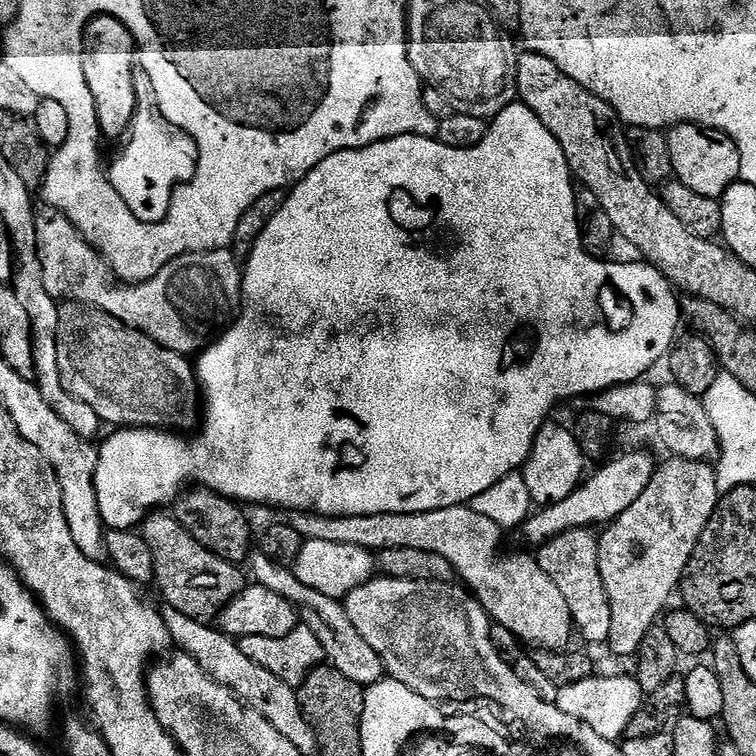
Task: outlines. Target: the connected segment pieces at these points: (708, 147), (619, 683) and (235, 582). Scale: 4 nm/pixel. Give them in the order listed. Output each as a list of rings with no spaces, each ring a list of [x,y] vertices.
[[[677,124],[667,129],[672,175],[682,186],[711,200],[719,200],[731,184],[740,180],[740,152],[723,132],[700,128],[696,124]]]
[[[593,674],[582,682],[565,684],[557,687],[554,703],[562,714],[570,714],[570,718],[578,718],[602,734],[602,738],[619,741],[627,733],[634,714],[638,714],[640,705],[644,703],[646,693],[641,690],[640,683],[631,675],[628,676],[600,676]]]
[[[152,514],[143,521],[142,535],[154,558],[155,587],[160,587],[167,607],[203,624],[215,621],[227,604],[244,591],[246,581],[237,565],[226,562],[203,548],[186,534],[175,515]]]

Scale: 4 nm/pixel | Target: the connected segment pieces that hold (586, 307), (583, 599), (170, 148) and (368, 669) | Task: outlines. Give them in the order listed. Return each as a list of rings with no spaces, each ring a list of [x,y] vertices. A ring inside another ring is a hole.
[[[510,102],[510,103],[508,103],[508,105],[507,105],[507,106],[505,106],[505,107],[504,107],[504,109],[502,109],[502,111],[501,111],[501,112],[499,112],[499,113],[498,113],[498,115],[496,115],[496,116],[493,116],[493,117],[491,117],[491,120],[490,120],[490,123],[489,123],[489,126],[488,126],[488,133],[487,133],[487,134],[486,134],[486,138],[482,138],[482,142],[478,142],[478,146],[474,146],[474,147],[473,147],[473,148],[451,148],[451,147],[450,147],[450,146],[446,146],[446,145],[445,145],[445,144],[442,144],[442,143],[440,143],[440,141],[439,141],[439,140],[437,140],[437,139],[435,139],[435,138],[433,138],[433,137],[431,137],[431,136],[409,136],[409,135],[407,135],[407,134],[401,134],[401,135],[399,135],[399,136],[392,136],[392,137],[391,137],[391,138],[390,138],[390,139],[389,139],[389,140],[379,140],[379,142],[377,142],[377,143],[376,143],[376,144],[368,144],[368,145],[366,145],[366,146],[365,146],[365,147],[364,147],[364,148],[351,148],[351,149],[350,149],[350,150],[346,150],[346,151],[345,151],[345,152],[335,152],[335,153],[334,153],[334,154],[330,154],[330,158],[326,158],[326,159],[325,159],[325,160],[323,160],[323,161],[322,161],[322,162],[318,162],[318,166],[314,166],[314,170],[310,170],[310,171],[309,171],[309,172],[307,172],[307,174],[306,174],[306,175],[304,175],[304,177],[303,177],[303,178],[301,178],[301,180],[300,180],[300,183],[299,183],[299,184],[297,184],[297,185],[295,185],[295,187],[293,187],[293,188],[292,188],[292,189],[291,189],[291,191],[289,191],[289,192],[288,192],[288,193],[287,193],[287,195],[285,195],[285,198],[284,198],[284,201],[283,201],[283,202],[282,202],[282,206],[281,206],[281,207],[280,207],[280,209],[279,209],[279,210],[278,210],[278,214],[274,214],[274,218],[270,218],[270,222],[269,222],[269,223],[268,223],[268,225],[267,225],[267,226],[266,226],[266,230],[262,230],[262,234],[261,234],[261,235],[260,235],[260,237],[258,237],[258,239],[256,239],[256,245],[254,245],[254,247],[253,247],[253,248],[252,248],[252,251],[251,251],[251,252],[249,252],[249,253],[247,253],[247,256],[246,256],[246,260],[248,260],[248,265],[247,265],[247,264],[246,264],[246,263],[245,263],[245,264],[244,264],[244,265],[243,265],[243,268],[242,268],[242,283],[241,283],[241,286],[240,286],[240,298],[239,298],[239,303],[238,303],[238,311],[237,311],[237,312],[236,312],[236,313],[235,313],[235,316],[234,316],[234,319],[233,319],[233,320],[232,320],[232,321],[231,321],[231,323],[229,323],[229,325],[228,325],[228,327],[227,327],[227,329],[226,329],[226,331],[225,331],[225,332],[224,332],[224,333],[223,333],[223,335],[221,335],[221,336],[220,336],[220,337],[219,337],[219,339],[217,339],[217,340],[216,340],[216,341],[215,341],[215,342],[213,342],[213,343],[211,343],[211,344],[209,344],[209,345],[208,345],[208,347],[207,347],[207,348],[205,348],[205,349],[204,349],[204,351],[203,351],[203,352],[201,352],[201,353],[199,353],[199,356],[198,356],[198,361],[199,361],[199,360],[200,360],[200,368],[199,368],[199,364],[198,364],[198,384],[199,384],[199,387],[200,387],[200,388],[201,388],[201,389],[202,389],[202,400],[203,400],[203,403],[204,403],[204,400],[205,400],[205,402],[206,402],[206,403],[208,403],[208,413],[206,413],[206,414],[205,414],[205,416],[204,416],[204,433],[202,433],[202,434],[201,434],[201,436],[196,436],[196,437],[194,437],[194,438],[193,438],[193,440],[192,440],[192,441],[190,441],[190,442],[189,442],[189,444],[187,444],[187,442],[186,442],[186,441],[184,441],[184,440],[183,440],[183,438],[182,438],[182,437],[180,437],[180,436],[183,436],[183,435],[180,435],[180,434],[173,434],[173,433],[172,433],[172,432],[171,432],[171,431],[168,431],[168,430],[145,430],[145,429],[142,429],[142,428],[125,428],[125,429],[123,429],[123,430],[116,430],[116,431],[113,431],[113,432],[116,432],[116,433],[114,433],[114,434],[113,434],[113,436],[112,436],[112,437],[110,437],[110,438],[109,438],[109,440],[108,440],[108,441],[106,441],[106,442],[105,442],[105,444],[104,444],[104,445],[103,445],[103,444],[102,444],[102,443],[101,443],[101,444],[100,444],[100,445],[99,445],[99,448],[98,448],[98,451],[99,451],[99,453],[100,453],[100,460],[99,460],[99,461],[98,461],[98,462],[97,462],[97,464],[96,464],[96,498],[97,498],[97,500],[98,500],[98,510],[99,510],[99,511],[100,511],[100,517],[101,517],[101,518],[103,518],[103,520],[104,520],[104,527],[105,527],[105,529],[108,529],[108,530],[115,530],[115,531],[118,531],[118,532],[126,532],[126,531],[129,531],[129,530],[132,530],[132,529],[135,529],[135,528],[136,528],[136,527],[137,527],[137,525],[139,525],[139,524],[140,524],[140,523],[141,523],[141,521],[143,521],[143,520],[144,520],[144,519],[145,519],[145,517],[147,517],[147,516],[148,516],[148,515],[149,515],[149,513],[151,513],[151,512],[152,512],[152,511],[153,511],[153,510],[160,510],[160,509],[163,509],[163,508],[160,508],[160,507],[162,507],[162,506],[163,506],[163,504],[168,504],[168,503],[169,503],[169,504],[168,504],[168,505],[171,505],[171,504],[172,504],[172,503],[173,503],[173,501],[175,501],[175,500],[176,500],[176,499],[177,499],[177,497],[179,497],[179,496],[180,496],[180,495],[181,495],[181,492],[182,492],[182,489],[183,489],[183,488],[184,488],[184,487],[185,487],[185,485],[184,485],[184,486],[183,486],[183,484],[184,484],[184,483],[186,483],[186,482],[187,482],[187,480],[193,480],[193,482],[194,482],[194,483],[196,483],[196,484],[193,484],[193,485],[196,485],[196,486],[199,486],[199,487],[200,487],[200,488],[201,488],[201,489],[204,489],[204,490],[207,490],[207,491],[209,491],[209,492],[217,492],[217,494],[218,494],[218,495],[219,495],[219,496],[222,496],[222,497],[225,497],[225,498],[227,498],[227,499],[229,499],[229,500],[235,500],[235,501],[237,501],[237,502],[243,502],[243,503],[244,503],[244,504],[245,504],[245,505],[248,505],[248,504],[269,504],[269,506],[270,506],[270,507],[272,507],[272,508],[293,508],[293,509],[292,509],[292,510],[291,510],[291,511],[292,511],[292,512],[293,512],[293,513],[296,513],[296,514],[315,514],[315,515],[318,515],[318,516],[369,516],[369,515],[370,515],[370,514],[418,514],[418,513],[419,513],[419,512],[429,512],[429,511],[430,511],[430,510],[442,510],[442,509],[443,509],[443,508],[453,508],[453,507],[454,507],[454,506],[458,506],[458,505],[459,505],[459,504],[462,504],[462,505],[467,505],[467,504],[468,504],[468,503],[469,503],[469,502],[471,502],[471,500],[473,500],[473,498],[474,498],[474,497],[476,497],[476,496],[477,496],[477,495],[478,495],[478,494],[482,494],[482,490],[490,490],[490,486],[494,486],[494,485],[495,485],[495,484],[496,484],[496,483],[498,483],[498,482],[499,482],[499,481],[500,481],[500,480],[501,480],[501,479],[502,479],[502,478],[506,478],[506,477],[507,477],[507,476],[510,476],[510,475],[513,475],[513,473],[515,473],[515,472],[516,472],[516,471],[517,471],[517,470],[520,470],[520,469],[523,469],[523,466],[524,466],[524,464],[525,464],[525,463],[526,463],[526,462],[527,462],[527,461],[528,461],[528,456],[529,456],[529,454],[531,454],[531,453],[532,453],[532,447],[533,447],[533,446],[534,446],[534,442],[535,442],[535,441],[536,441],[536,435],[537,435],[537,434],[538,434],[538,433],[540,433],[540,430],[541,430],[541,428],[543,428],[543,427],[544,427],[544,425],[545,425],[545,423],[546,423],[546,421],[547,421],[547,420],[548,420],[548,419],[549,419],[549,417],[551,417],[551,416],[548,416],[548,415],[550,415],[550,414],[551,414],[551,412],[552,412],[552,407],[554,407],[554,406],[555,406],[555,404],[560,404],[560,403],[562,403],[562,402],[563,402],[563,400],[576,400],[576,399],[578,399],[578,398],[579,398],[579,396],[589,396],[589,398],[592,398],[592,397],[595,397],[595,396],[596,396],[596,395],[597,395],[597,394],[599,394],[599,393],[602,393],[602,392],[607,392],[607,391],[609,391],[609,390],[611,390],[611,389],[614,389],[614,388],[618,388],[618,387],[620,387],[620,385],[622,385],[622,384],[634,384],[634,383],[637,383],[637,381],[639,381],[639,380],[640,380],[640,379],[641,379],[641,378],[644,378],[644,377],[647,377],[647,376],[644,376],[644,375],[646,375],[646,374],[647,374],[647,372],[648,372],[648,371],[650,371],[650,370],[651,370],[651,368],[652,368],[652,367],[654,367],[654,366],[655,366],[655,364],[656,364],[656,363],[658,363],[658,362],[659,362],[659,360],[660,360],[660,359],[661,359],[661,360],[660,360],[660,363],[661,363],[661,361],[663,361],[663,360],[664,360],[664,359],[665,359],[665,357],[667,357],[667,356],[668,356],[668,355],[669,355],[669,353],[671,353],[671,351],[672,351],[672,349],[673,349],[673,347],[674,347],[674,345],[675,345],[675,344],[676,344],[676,343],[677,343],[677,340],[678,340],[678,335],[677,335],[677,336],[676,336],[676,324],[677,324],[677,325],[678,325],[678,300],[677,300],[677,297],[675,297],[675,298],[674,298],[674,297],[672,297],[672,296],[671,296],[671,294],[672,294],[672,295],[673,295],[673,293],[672,293],[672,292],[671,292],[671,291],[670,291],[670,288],[669,288],[669,285],[668,285],[668,284],[667,284],[667,283],[664,283],[664,282],[662,282],[662,280],[661,280],[661,277],[660,277],[660,276],[659,276],[659,275],[656,275],[656,274],[654,274],[654,272],[653,272],[653,269],[652,269],[652,268],[651,268],[651,267],[648,267],[648,266],[643,266],[643,267],[644,267],[644,268],[604,268],[604,263],[605,263],[605,261],[604,261],[604,260],[603,260],[603,259],[600,259],[600,258],[597,258],[597,257],[595,257],[595,256],[589,256],[589,255],[588,255],[588,253],[587,253],[587,252],[585,252],[585,251],[584,251],[584,249],[583,249],[583,247],[582,247],[582,233],[581,233],[581,230],[580,230],[580,225],[579,225],[579,223],[578,223],[578,199],[577,199],[577,200],[576,200],[576,196],[575,196],[575,194],[574,194],[574,193],[572,193],[572,184],[573,184],[573,185],[574,185],[574,177],[573,177],[573,175],[572,175],[572,173],[571,173],[571,172],[569,172],[569,170],[568,170],[568,163],[567,163],[567,162],[566,162],[566,158],[565,158],[565,157],[564,157],[564,155],[563,155],[563,154],[562,154],[562,146],[558,146],[558,142],[554,142],[554,134],[550,134],[550,130],[546,130],[546,126],[542,126],[542,122],[538,122],[538,114],[534,114],[534,110],[530,110],[530,109],[529,109],[529,108],[527,108],[527,107],[526,107],[526,105],[524,105],[524,104],[521,104],[521,103],[519,103],[519,102]]]
[[[587,528],[572,529],[539,545],[538,559],[542,570],[550,574],[550,582],[558,586],[570,614],[575,631],[588,644],[607,645],[610,638],[610,602],[602,586],[600,574],[600,541],[595,531]]]
[[[137,61],[132,73],[136,91],[136,113],[132,119],[130,135],[127,137],[128,145],[121,150],[120,157],[112,164],[112,169],[110,167],[107,169],[106,175],[109,184],[118,194],[118,198],[122,198],[122,202],[130,210],[130,214],[134,214],[134,218],[138,218],[138,222],[161,224],[167,218],[174,198],[184,187],[190,186],[194,182],[199,141],[195,141],[191,137],[192,132],[188,131],[187,126],[173,122],[172,119],[167,118],[167,113],[163,113],[163,107],[158,99],[158,94],[155,93],[154,81],[152,81],[147,66]]]
[[[259,550],[253,551],[250,556],[252,564],[252,576],[257,585],[261,588],[274,590],[278,598],[284,598],[296,607],[296,614],[299,623],[303,627],[309,628],[314,638],[322,644],[324,659],[333,668],[337,668],[350,682],[358,682],[362,685],[376,684],[379,680],[385,679],[386,673],[384,664],[370,646],[366,646],[366,640],[354,630],[354,624],[350,622],[348,615],[344,612],[344,605],[341,601],[330,598],[326,594],[318,594],[310,586],[302,586],[298,582],[295,571],[291,567],[274,563],[266,554]]]

